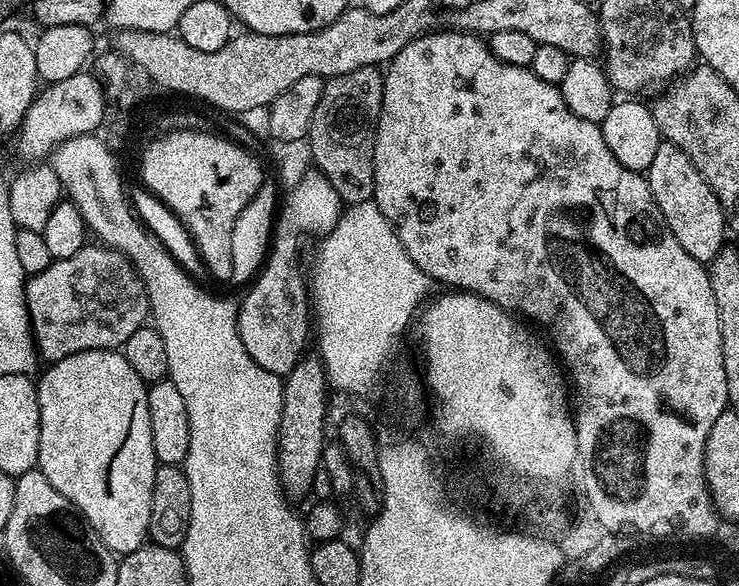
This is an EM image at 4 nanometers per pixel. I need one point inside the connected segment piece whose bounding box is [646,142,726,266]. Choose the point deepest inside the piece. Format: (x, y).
(691, 210)

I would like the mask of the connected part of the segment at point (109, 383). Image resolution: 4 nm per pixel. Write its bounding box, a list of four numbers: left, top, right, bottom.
[36,348,158,557]

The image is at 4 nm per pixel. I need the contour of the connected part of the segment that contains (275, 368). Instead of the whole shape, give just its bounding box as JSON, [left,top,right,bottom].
[236,173,341,377]

